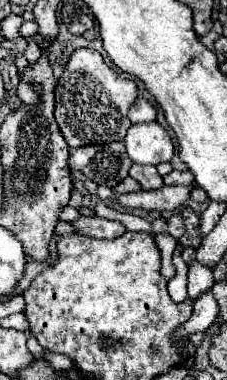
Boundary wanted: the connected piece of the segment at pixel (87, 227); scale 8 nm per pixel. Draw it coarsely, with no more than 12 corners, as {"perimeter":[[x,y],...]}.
{"perimeter":[[105,218],[73,220],[79,234],[93,238],[119,238],[121,222]]}

